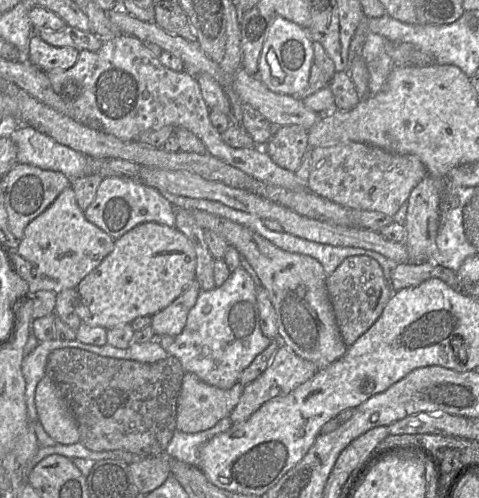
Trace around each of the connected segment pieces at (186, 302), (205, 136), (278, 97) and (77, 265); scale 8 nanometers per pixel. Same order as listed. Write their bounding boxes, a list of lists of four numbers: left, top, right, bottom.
[[150,279,200,338],[44,34,307,190],[233,67,321,129],[9,186,115,294]]

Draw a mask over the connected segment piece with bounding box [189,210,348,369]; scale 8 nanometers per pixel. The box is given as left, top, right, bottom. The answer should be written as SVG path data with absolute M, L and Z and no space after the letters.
M201 210L189 212L200 227L225 239L253 267L275 309L281 343L313 362L318 369L329 366L346 353L348 347L343 341L326 287L327 274L315 258L284 251L257 232L229 219Z

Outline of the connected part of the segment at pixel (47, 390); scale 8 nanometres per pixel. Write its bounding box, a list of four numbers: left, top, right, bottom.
[35,375,79,443]

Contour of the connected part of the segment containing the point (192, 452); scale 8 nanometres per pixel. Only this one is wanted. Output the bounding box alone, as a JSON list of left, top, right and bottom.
[165,417,232,466]

